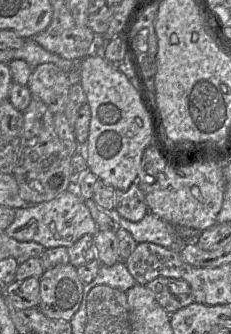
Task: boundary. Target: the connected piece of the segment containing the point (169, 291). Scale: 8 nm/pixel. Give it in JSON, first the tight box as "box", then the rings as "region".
{"box":[146,277,194,314],"region":[[[158,277],[146,284],[160,306],[172,314],[194,302],[189,284],[183,279]]]}

